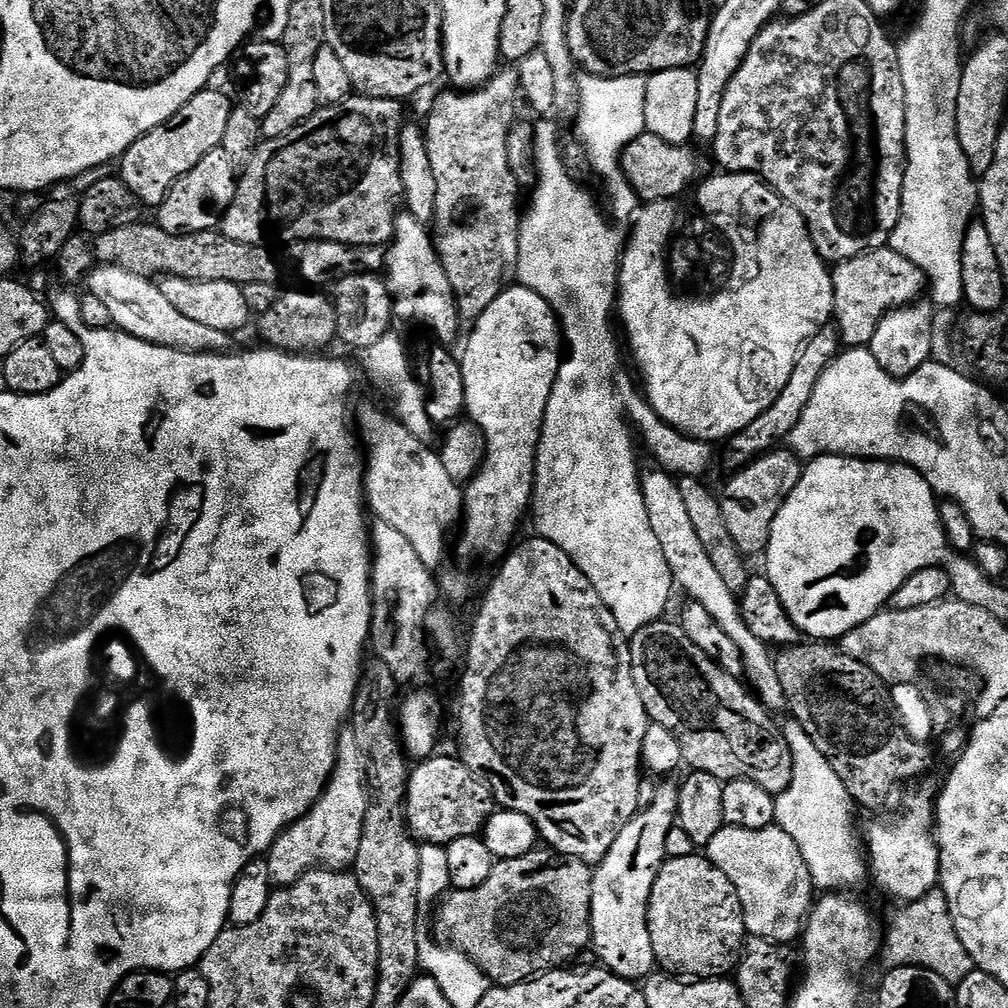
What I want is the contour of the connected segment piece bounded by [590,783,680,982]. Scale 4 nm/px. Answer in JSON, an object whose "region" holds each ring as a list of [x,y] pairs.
{"region":[[[674,783],[664,784],[652,796],[652,801],[647,801],[646,806],[641,807],[626,827],[622,834],[610,846],[604,861],[595,865],[592,874],[592,943],[591,951],[596,951],[596,956],[601,965],[613,972],[615,976],[621,976],[624,980],[643,982],[657,971],[656,955],[654,954],[654,942],[650,942],[650,926],[648,925],[648,903],[654,882],[658,878],[658,870],[666,859],[666,834],[677,827],[676,811],[678,810],[679,787]]]}

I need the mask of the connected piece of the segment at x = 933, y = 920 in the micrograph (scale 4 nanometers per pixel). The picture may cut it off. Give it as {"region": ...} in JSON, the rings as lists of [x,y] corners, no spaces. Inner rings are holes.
{"region":[[[933,890],[922,899],[911,901],[901,908],[904,909],[892,920],[888,937],[882,940],[882,956],[892,960],[888,962],[896,966],[919,964],[921,968],[934,970],[934,974],[942,974],[942,978],[953,986],[960,984],[966,974],[974,971],[970,954],[966,954],[966,946],[962,946],[962,938],[958,938],[954,930],[943,892]]]}

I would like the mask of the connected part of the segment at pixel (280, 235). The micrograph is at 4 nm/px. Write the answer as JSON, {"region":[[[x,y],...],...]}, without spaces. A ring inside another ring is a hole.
{"region":[[[352,94],[341,100],[339,104],[328,104],[321,107],[310,119],[301,122],[294,130],[290,130],[273,140],[264,140],[256,149],[249,164],[239,173],[234,202],[230,202],[224,219],[220,222],[219,231],[223,232],[226,238],[243,244],[329,240],[330,242],[353,244],[354,246],[391,245],[396,235],[398,213],[401,211],[404,198],[402,174],[400,173],[400,132],[406,123],[404,107],[405,105],[399,100],[378,100],[375,96]]]}

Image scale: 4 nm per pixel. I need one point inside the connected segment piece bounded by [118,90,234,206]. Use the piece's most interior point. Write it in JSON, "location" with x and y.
{"location":[150,167]}

